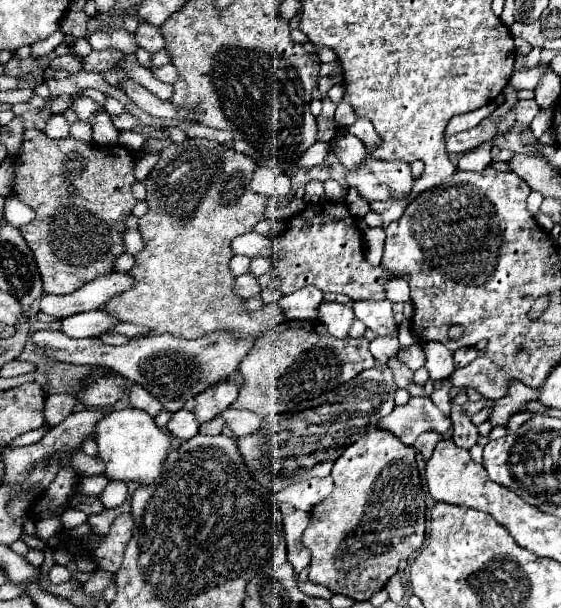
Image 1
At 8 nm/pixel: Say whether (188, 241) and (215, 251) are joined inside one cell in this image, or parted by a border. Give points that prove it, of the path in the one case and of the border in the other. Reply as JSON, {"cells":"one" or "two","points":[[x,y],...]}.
{"cells":"one","points":[[204,246]]}

